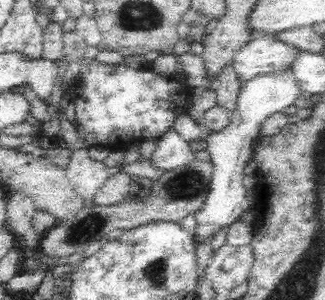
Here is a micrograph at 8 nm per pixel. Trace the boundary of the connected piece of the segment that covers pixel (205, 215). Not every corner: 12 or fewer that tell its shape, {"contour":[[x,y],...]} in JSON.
{"contour":[[280,70],[240,85],[228,127],[204,139],[213,175],[196,245],[248,211],[244,167],[262,124],[300,92]]}

